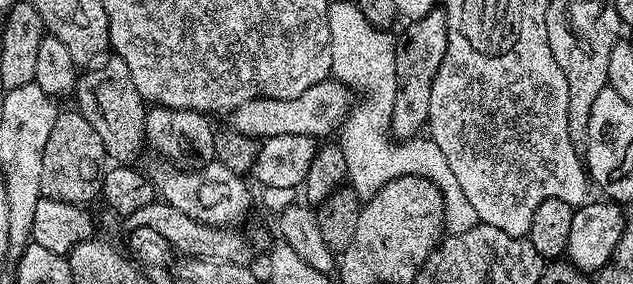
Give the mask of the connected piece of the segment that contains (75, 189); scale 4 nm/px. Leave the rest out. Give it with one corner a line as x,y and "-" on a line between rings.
79,110
61,111
42,155
41,197
88,206
92,199
104,190
104,174
110,164
110,157
102,146
102,138
94,131
94,126
82,118

